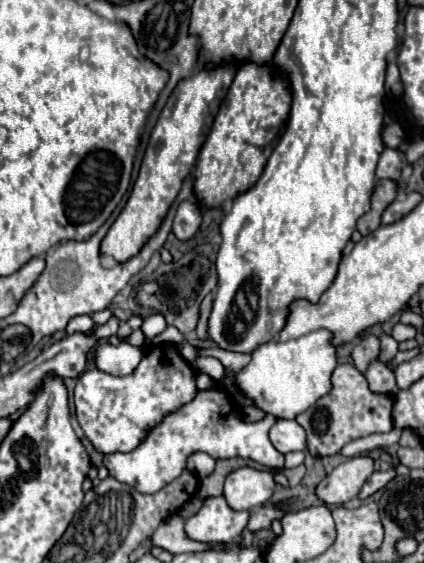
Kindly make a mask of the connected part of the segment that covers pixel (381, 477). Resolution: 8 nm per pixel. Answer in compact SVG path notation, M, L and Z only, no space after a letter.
M390 469L390 471L376 471L376 473L372 473L370 477L368 477L368 481L364 483L364 487L362 487L362 491L360 491L360 499L366 499L366 497L370 497L372 493L376 493L378 489L382 489L388 481L392 481L396 477L396 471L394 469Z

